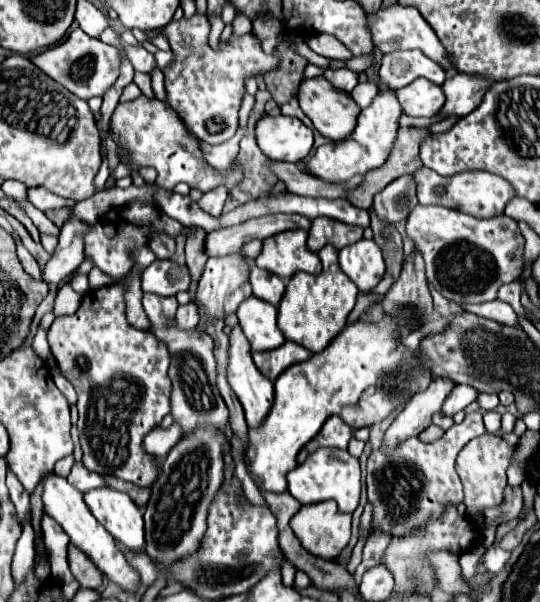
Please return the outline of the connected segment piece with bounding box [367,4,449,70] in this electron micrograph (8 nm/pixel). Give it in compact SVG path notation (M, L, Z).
M401 4L381 6L379 10L367 14L367 26L371 30L375 48L379 48L383 54L385 52L395 52L395 50L413 50L413 48L417 48L425 56L429 56L431 60L439 62L445 70L449 70L449 62L447 62L445 48L441 46L439 38L431 30L431 26L423 20L423 16L419 14L419 10L415 10L411 6L401 6Z

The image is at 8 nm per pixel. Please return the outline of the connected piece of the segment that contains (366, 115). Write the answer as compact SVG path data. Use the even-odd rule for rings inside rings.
M385 90L385 92L377 94L373 98L373 102L365 110L361 110L355 130L339 142L327 142L327 144L319 146L317 152L305 162L303 170L327 184L343 184L357 174L367 174L369 170L379 168L391 152L391 146L393 146L397 130L399 130L397 120L401 114L403 114L403 110L395 98L395 92Z

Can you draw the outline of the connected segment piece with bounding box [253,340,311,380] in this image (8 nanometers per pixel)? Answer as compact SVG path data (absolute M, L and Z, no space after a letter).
M287 340L285 344L281 344L275 350L253 352L253 362L261 370L261 374L265 374L269 380L277 380L277 376L283 370L287 370L293 364L305 362L309 356L311 356L309 350L305 350L303 346Z

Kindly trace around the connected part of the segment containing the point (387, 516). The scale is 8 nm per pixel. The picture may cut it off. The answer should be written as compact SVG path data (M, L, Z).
M480 412L467 414L461 424L453 424L443 438L431 444L423 444L419 438L409 438L405 440L397 450L393 450L389 456L385 456L381 450L371 452L367 460L367 494L369 500L373 502L373 520L379 524L383 532L389 532L393 536L403 536L411 528L421 526L429 516L439 516L445 504L461 504L463 502L463 490L461 490L461 480L455 472L455 458L463 450L463 446L485 434L485 425L483 415Z

